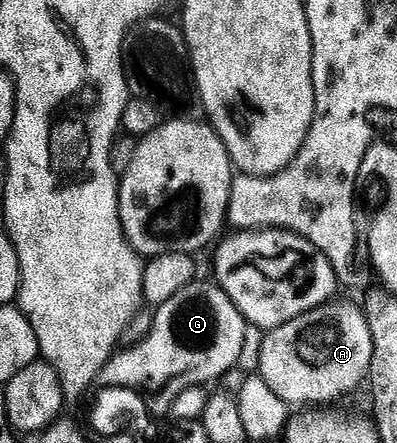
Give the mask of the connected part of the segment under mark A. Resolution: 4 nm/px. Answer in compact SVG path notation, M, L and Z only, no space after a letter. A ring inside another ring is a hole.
M326 304L321 307L320 310L312 310L307 312L303 316L299 316L295 320L291 320L287 324L283 324L279 328L268 331L264 335L265 338L261 342L261 351L257 354L257 366L259 375L263 380L267 382L267 387L271 388L271 391L275 392L276 396L282 398L282 400L290 407L296 408L296 406L309 406L305 408L317 408L320 402L333 402L336 398L341 398L344 394L349 394L352 390L357 390L369 377L369 369L371 368L371 352L373 351L373 345L371 344L371 328L367 328L367 320L364 313L360 309L357 310L353 306L337 306L338 304Z

